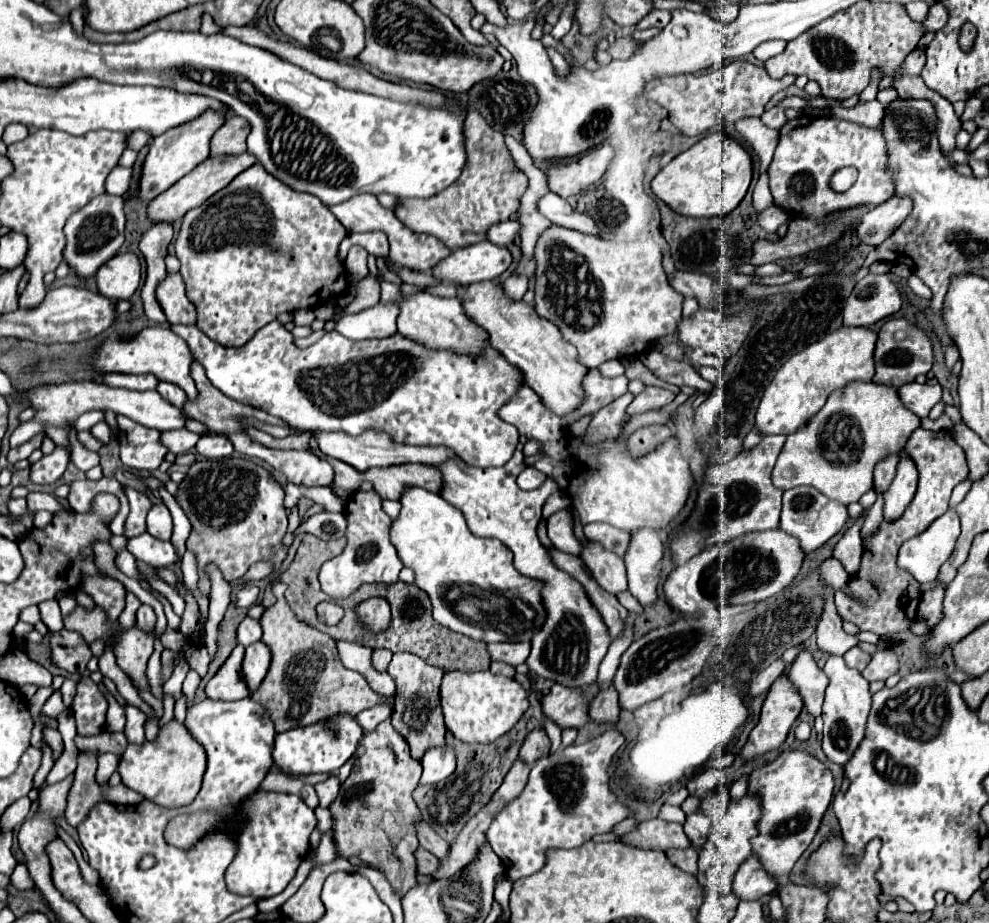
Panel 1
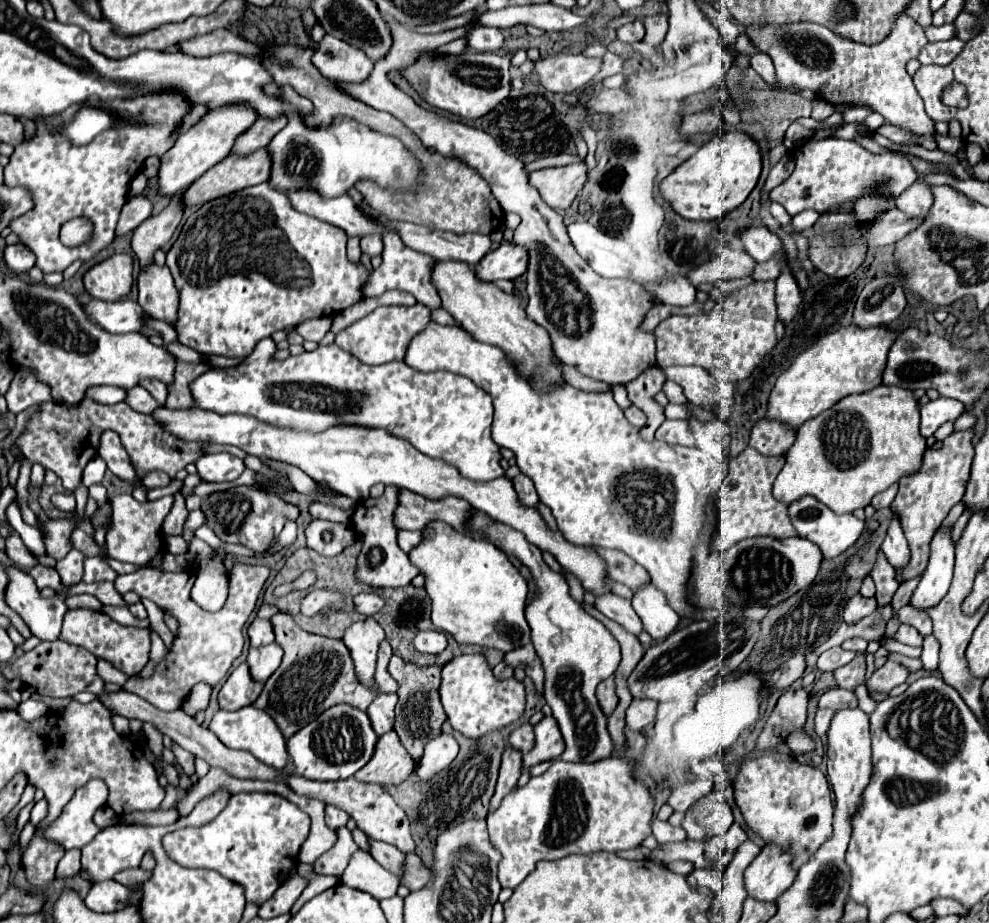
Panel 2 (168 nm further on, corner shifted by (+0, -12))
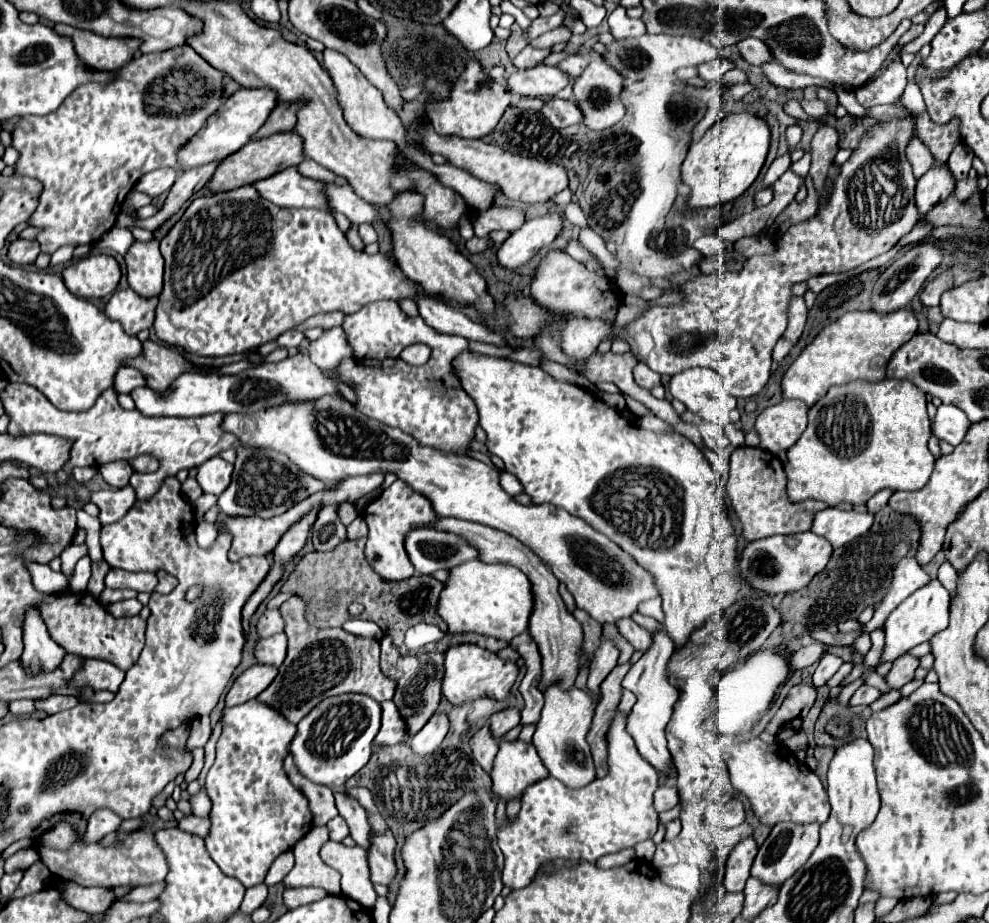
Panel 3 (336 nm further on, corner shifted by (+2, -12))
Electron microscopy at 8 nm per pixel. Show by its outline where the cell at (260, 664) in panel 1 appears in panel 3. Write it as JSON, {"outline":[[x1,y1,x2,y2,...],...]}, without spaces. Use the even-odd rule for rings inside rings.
{"outline":[[281,632,271,638,263,638,255,646,255,658,259,664,269,664,269,666,281,666,285,660,287,652,287,636]]}

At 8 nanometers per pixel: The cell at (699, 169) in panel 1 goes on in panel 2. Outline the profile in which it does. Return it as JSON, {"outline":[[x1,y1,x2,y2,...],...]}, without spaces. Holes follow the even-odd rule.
{"outline":[[719,130,661,182,661,194,687,220,717,220,745,202,761,174,761,148,745,132]]}

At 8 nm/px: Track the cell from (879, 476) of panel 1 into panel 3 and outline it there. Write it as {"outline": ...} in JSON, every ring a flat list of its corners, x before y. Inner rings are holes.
{"outline":[[881,490,881,492,877,492,873,498,869,498,869,502,867,502,869,512,875,514,875,512,879,512,883,506,887,506,887,500,889,500,891,494,893,494,891,490]]}

